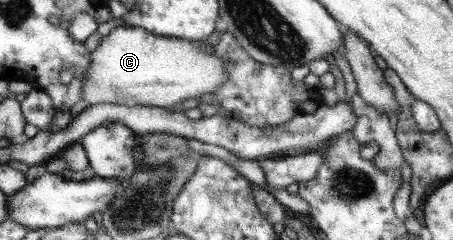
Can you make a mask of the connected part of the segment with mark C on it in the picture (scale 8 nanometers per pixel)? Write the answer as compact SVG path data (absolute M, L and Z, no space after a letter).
M117 26L101 37L96 48L90 53L90 62L84 71L80 85L80 99L85 105L98 103L114 103L127 105L143 105L149 107L171 108L175 103L183 103L185 99L198 100L203 93L212 93L228 80L226 61L221 59L211 47L205 48L199 43L153 35L143 28L135 26Z

